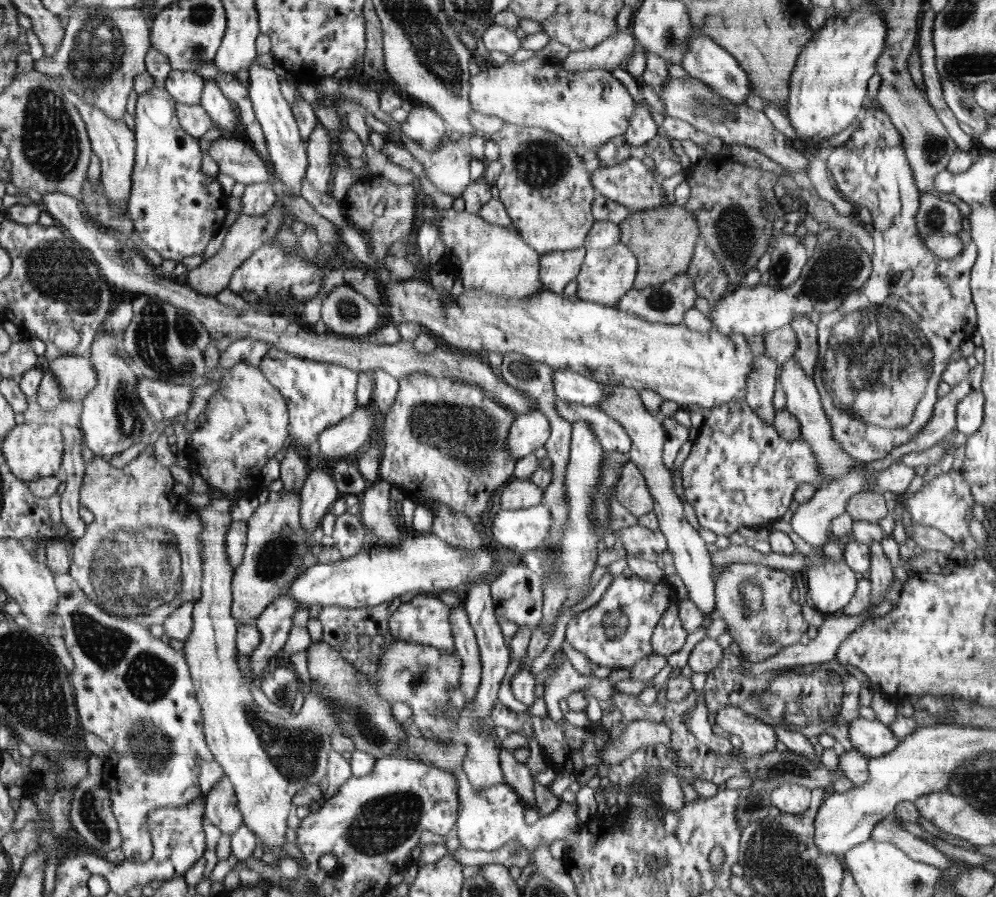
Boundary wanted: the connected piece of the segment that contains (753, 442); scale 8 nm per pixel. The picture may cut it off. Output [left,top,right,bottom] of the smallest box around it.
[681,398,823,537]

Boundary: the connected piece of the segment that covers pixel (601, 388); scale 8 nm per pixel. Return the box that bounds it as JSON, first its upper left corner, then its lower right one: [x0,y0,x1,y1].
[552,370,608,409]

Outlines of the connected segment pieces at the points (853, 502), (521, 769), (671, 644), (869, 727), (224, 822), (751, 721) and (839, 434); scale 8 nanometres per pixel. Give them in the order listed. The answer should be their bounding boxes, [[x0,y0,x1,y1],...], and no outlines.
[[847,490,887,522],[499,749,535,809],[651,597,687,658],[849,716,900,758],[205,776,244,837],[714,705,778,759],[812,109,977,462]]

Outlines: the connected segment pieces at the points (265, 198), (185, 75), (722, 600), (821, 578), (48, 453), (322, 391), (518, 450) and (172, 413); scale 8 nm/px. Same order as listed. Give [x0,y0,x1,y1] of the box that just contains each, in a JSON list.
[[239,182,278,217],[164,70,205,104],[714,563,809,662],[806,561,857,616],[2,420,64,484],[259,348,358,446],[510,410,551,458],[137,376,192,422]]

